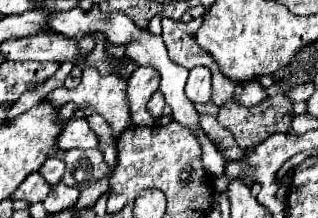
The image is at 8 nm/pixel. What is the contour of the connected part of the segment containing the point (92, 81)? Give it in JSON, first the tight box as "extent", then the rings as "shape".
{"extent":[39,66,129,136],"shape":[[[95,66],[83,68],[83,80],[75,90],[67,90],[67,88],[55,88],[51,90],[47,96],[43,96],[39,100],[39,104],[47,102],[53,108],[61,108],[67,102],[75,102],[79,110],[83,110],[85,106],[91,106],[95,112],[99,112],[113,128],[115,128],[115,136],[129,124],[129,114],[127,114],[127,80],[125,78],[117,78],[115,74],[99,74],[95,70]]]}

